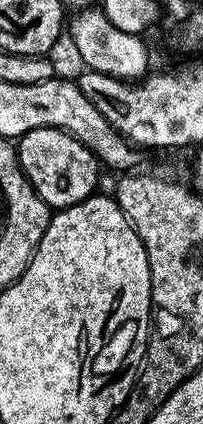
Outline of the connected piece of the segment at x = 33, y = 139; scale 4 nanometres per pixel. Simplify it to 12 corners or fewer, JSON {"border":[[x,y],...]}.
{"border":[[62,129],[18,140],[21,169],[52,210],[98,190],[100,161]]}

